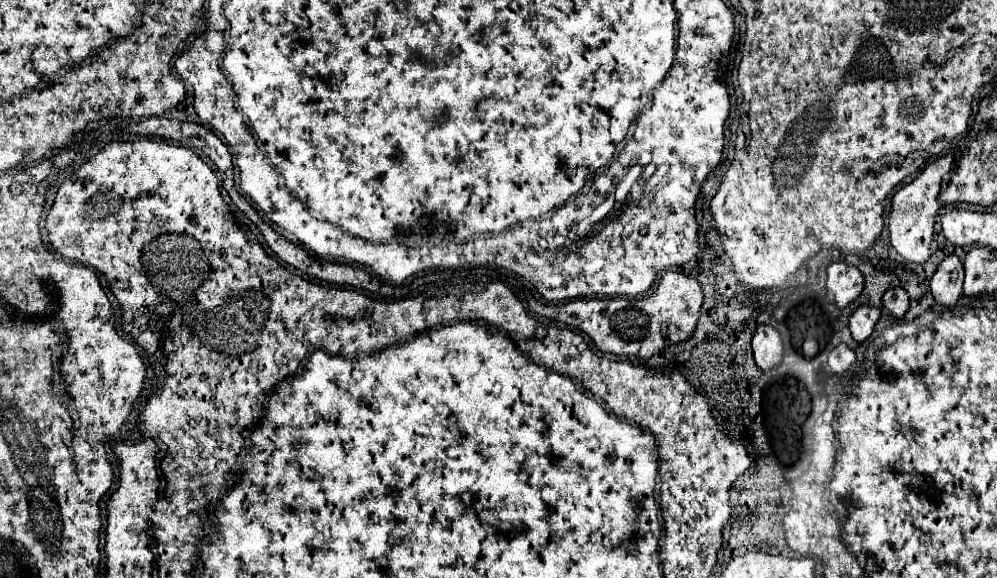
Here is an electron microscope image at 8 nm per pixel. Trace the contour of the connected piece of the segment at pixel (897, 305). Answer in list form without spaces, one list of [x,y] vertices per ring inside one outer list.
[[[896,287],[896,289],[888,289],[884,293],[884,307],[896,317],[896,319],[902,319],[904,313],[908,311],[908,293],[902,289],[902,287]]]

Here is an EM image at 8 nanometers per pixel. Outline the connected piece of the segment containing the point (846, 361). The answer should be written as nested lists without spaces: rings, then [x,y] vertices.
[[[844,343],[834,347],[828,357],[828,365],[832,367],[834,373],[844,373],[852,363],[854,363],[854,351],[850,347],[846,347]]]

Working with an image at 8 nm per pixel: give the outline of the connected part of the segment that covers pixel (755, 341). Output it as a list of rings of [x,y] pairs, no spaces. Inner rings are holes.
[[[758,325],[752,337],[752,351],[758,367],[762,371],[768,371],[776,367],[782,359],[782,339],[780,333],[772,325]]]

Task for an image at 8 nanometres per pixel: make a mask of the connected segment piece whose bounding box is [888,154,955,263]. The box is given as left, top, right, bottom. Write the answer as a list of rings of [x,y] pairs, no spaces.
[[[952,154],[940,157],[938,161],[932,161],[924,167],[924,171],[904,185],[896,195],[892,197],[892,211],[888,215],[888,231],[890,231],[890,243],[892,247],[908,261],[924,263],[930,257],[930,243],[932,243],[932,229],[934,229],[934,217],[940,209],[938,193],[944,175],[954,168],[955,159]]]

